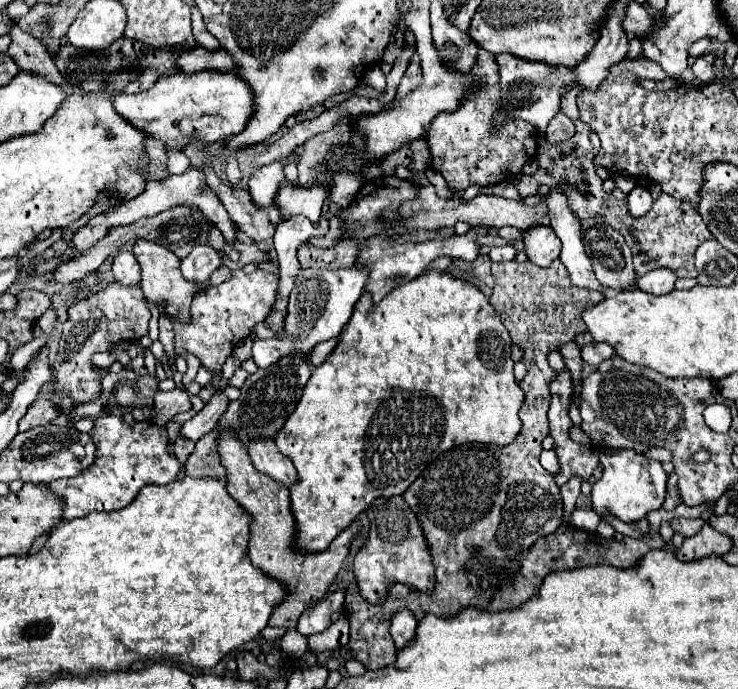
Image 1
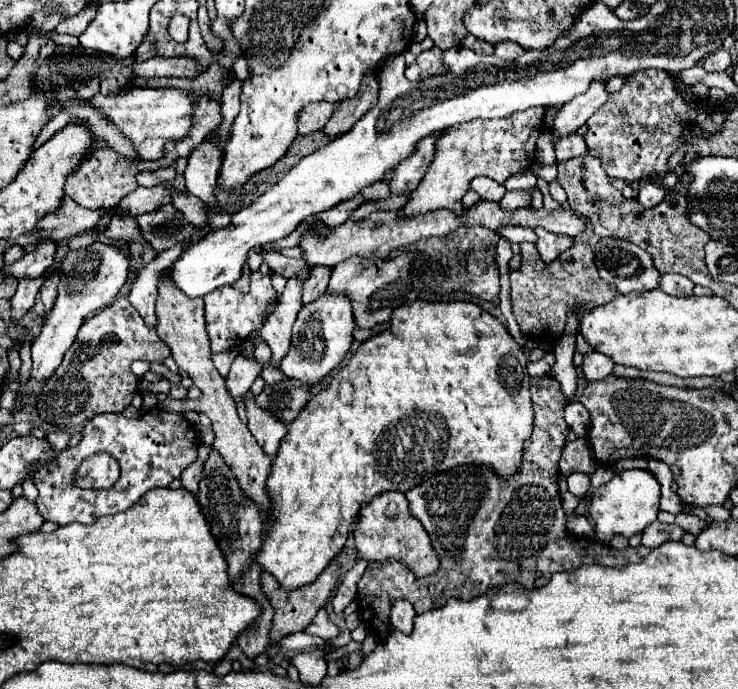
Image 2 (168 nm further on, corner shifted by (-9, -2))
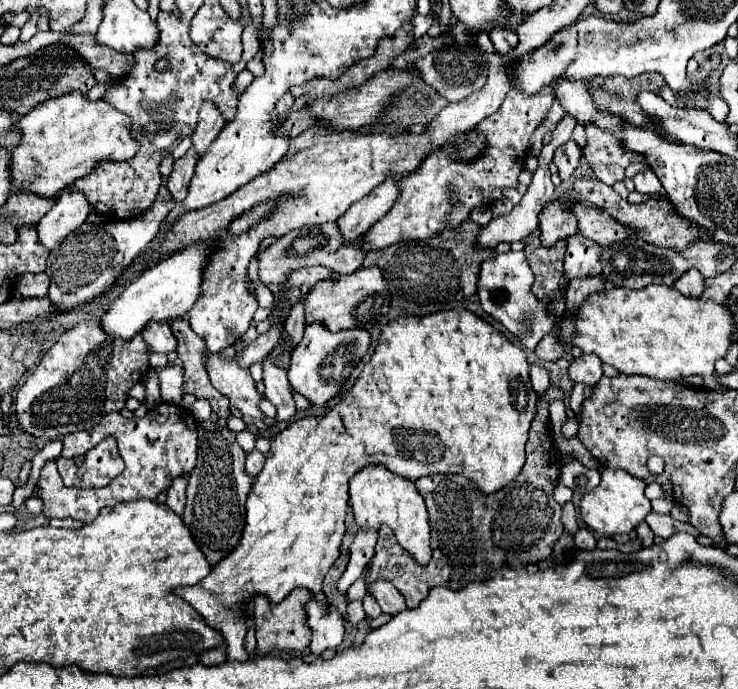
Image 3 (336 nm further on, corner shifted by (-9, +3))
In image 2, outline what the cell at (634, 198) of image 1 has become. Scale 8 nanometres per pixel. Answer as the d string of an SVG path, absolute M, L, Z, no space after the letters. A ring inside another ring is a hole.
M642 179L640 181L640 191L638 191L638 203L642 205L642 207L646 207L646 209L652 209L652 207L656 207L662 199L666 197L666 191L664 189L660 189L660 187L654 187L648 179Z

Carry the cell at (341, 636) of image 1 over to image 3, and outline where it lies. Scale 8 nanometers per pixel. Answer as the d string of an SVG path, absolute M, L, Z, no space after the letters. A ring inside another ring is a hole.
M352 600L352 602L348 602L346 616L348 616L348 622L350 622L350 624L358 624L360 620L364 620L364 618L366 618L366 612L364 612L364 608L362 608L362 600Z

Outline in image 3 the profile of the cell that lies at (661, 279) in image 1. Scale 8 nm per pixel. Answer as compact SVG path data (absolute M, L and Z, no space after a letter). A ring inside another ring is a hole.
M694 268L694 270L688 270L676 284L674 288L680 290L684 296L688 298L698 298L702 292L704 292L704 276Z

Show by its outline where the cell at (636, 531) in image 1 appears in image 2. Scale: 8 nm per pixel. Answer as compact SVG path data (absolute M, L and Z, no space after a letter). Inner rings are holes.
M654 521L654 523L650 523L650 525L644 529L644 533L642 533L642 545L648 547L648 549L656 549L656 547L660 547L662 543L666 543L668 539L670 539L670 541L680 541L682 535L684 535L684 531L682 531L676 523L664 525L664 523L660 523L660 521Z

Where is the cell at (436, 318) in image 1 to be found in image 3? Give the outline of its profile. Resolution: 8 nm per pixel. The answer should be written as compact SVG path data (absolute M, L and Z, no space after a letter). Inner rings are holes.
M464 308L448 310L442 314L430 314L430 316L422 316L422 318L418 318L418 316L396 318L394 322L388 322L382 328L382 336L374 348L370 362L364 366L364 372L360 374L352 392L348 396L344 396L338 406L334 406L324 418L300 418L300 420L288 424L272 440L270 452L266 454L266 464L264 464L262 472L256 476L252 490L248 494L248 500L246 500L246 524L244 524L238 546L228 556L224 556L218 564L214 564L210 574L204 580L200 580L194 586L174 588L174 594L178 594L182 600L186 600L204 618L204 622L208 626L214 626L214 630L218 630L222 634L222 638L226 642L228 660L246 662L250 656L244 648L244 638L248 632L248 626L246 626L248 602L252 598L256 598L258 594L264 594L270 604L278 604L296 588L308 588L314 592L322 590L322 580L324 580L326 572L330 570L334 560L340 556L340 542L346 532L344 520L346 520L346 508L348 508L348 482L358 470L362 470L368 464L384 464L390 472L400 474L408 480L416 480L416 478L430 476L430 474L462 474L468 480L472 480L480 492L494 494L500 488L504 488L506 484L510 484L520 474L520 470L524 466L524 446L528 440L528 432L530 432L530 424L534 420L534 414L536 414L536 392L532 390L532 384L530 384L530 368L528 368L526 356L524 356L522 348L510 344L506 340L506 336L502 336L488 322L484 322L482 318L478 318L476 314L472 314L470 310L464 310Z

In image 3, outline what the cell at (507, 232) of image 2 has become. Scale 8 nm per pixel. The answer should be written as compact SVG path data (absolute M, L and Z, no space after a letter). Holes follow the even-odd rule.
M566 114L564 120L562 120L562 122L556 126L556 130L552 132L552 136L554 136L552 142L542 148L542 152L540 152L540 156L538 156L538 168L536 168L536 172L534 172L532 184L528 186L528 192L522 196L522 202L520 202L510 214L494 218L488 226L484 226L484 228L480 230L478 240L476 240L476 244L478 244L480 248L496 248L500 242L510 242L510 244L512 244L512 242L516 242L516 240L524 240L528 234L532 234L532 232L538 228L538 214L540 214L540 210L542 210L542 208L552 200L552 196L554 196L554 184L550 182L548 164L552 162L554 150L570 140L574 126L576 126L576 124L574 124L574 118L568 118L568 114Z

